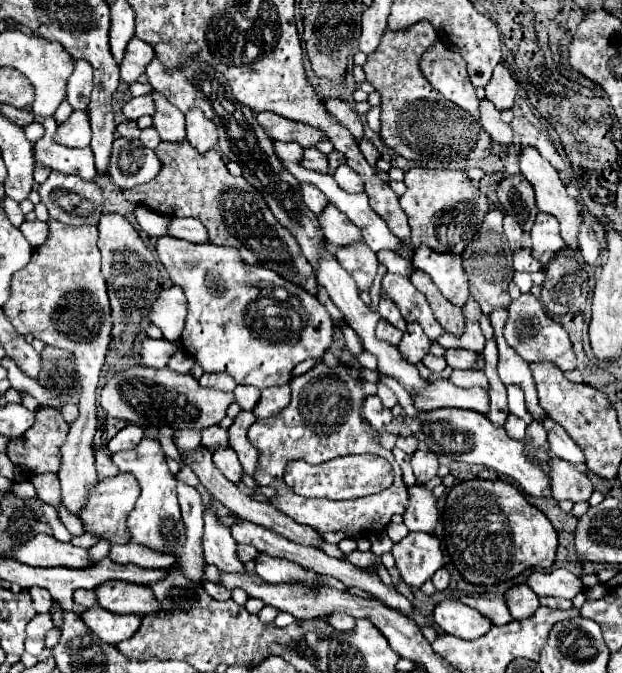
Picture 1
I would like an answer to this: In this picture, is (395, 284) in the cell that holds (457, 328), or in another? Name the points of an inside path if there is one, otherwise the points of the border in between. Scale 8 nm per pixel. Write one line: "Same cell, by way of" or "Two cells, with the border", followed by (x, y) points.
Two cells, with the border (410, 278), (416, 290), (421, 291), (424, 298), (427, 298), (432, 314), (434, 314), (435, 319), (437, 319), (446, 332)

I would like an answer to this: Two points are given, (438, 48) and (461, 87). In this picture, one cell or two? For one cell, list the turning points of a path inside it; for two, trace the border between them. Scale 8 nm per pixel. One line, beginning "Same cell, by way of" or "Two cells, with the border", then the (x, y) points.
Same cell, by way of (439, 72)

